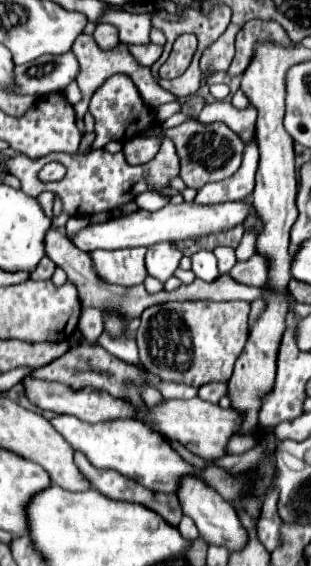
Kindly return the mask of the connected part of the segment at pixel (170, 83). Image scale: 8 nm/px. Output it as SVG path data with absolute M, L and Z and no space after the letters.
M201 55L193 57L192 64L188 66L188 70L182 76L178 76L174 80L158 80L160 86L164 86L166 90L172 90L172 94L176 94L178 98L186 98L186 96L196 93L203 78L199 66L200 58Z

